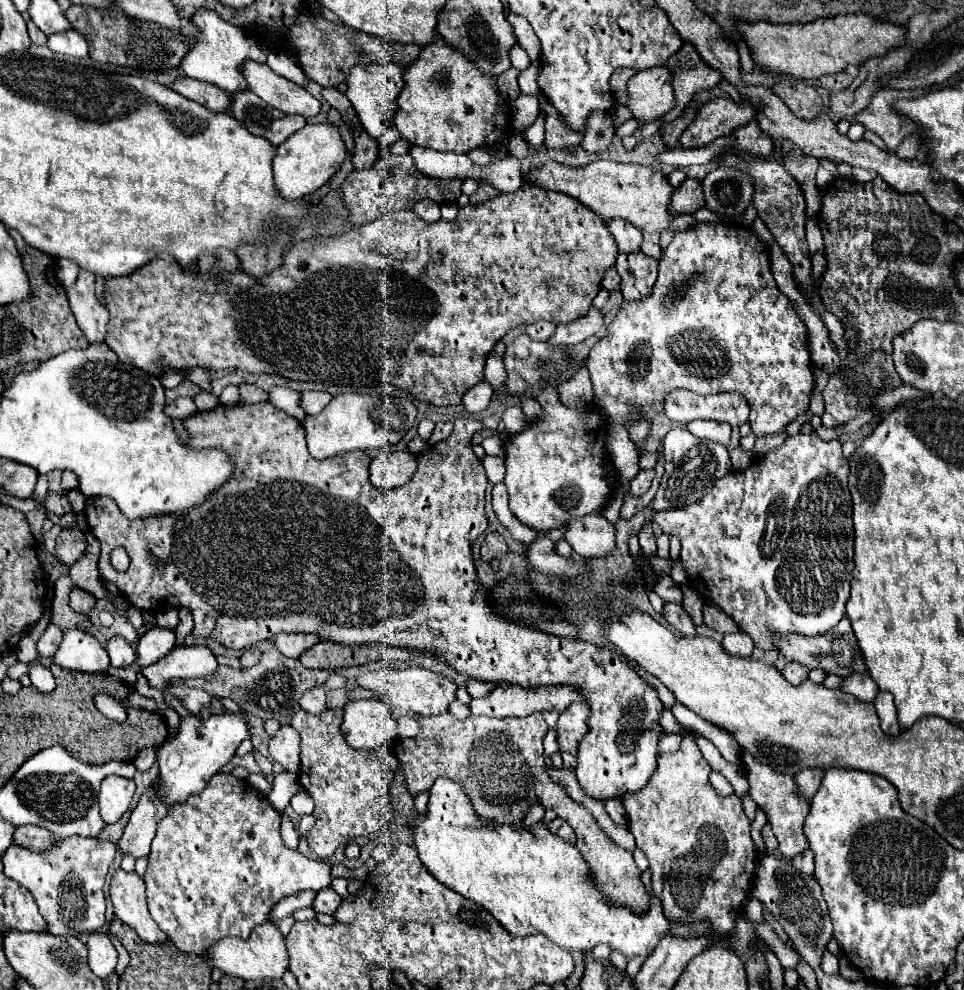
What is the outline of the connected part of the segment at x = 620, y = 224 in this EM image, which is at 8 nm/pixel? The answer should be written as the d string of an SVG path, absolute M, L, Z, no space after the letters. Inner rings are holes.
M620 218L608 220L606 222L610 234L614 236L618 250L620 252L632 252L632 250L640 250L640 242L642 242L642 232L636 230L630 222L624 222Z

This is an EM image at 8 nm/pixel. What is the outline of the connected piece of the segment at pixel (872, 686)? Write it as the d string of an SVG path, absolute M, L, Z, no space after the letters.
M852 674L844 678L842 690L852 694L854 698L862 700L862 702L874 702L876 694L878 694L878 686L876 682L870 678L870 674Z

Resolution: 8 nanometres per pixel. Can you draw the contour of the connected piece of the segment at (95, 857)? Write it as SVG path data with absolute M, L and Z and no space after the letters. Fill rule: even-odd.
M82 836L62 840L52 852L32 852L12 844L2 856L4 874L34 894L40 914L48 922L48 932L58 936L92 934L106 922L102 886L116 850L112 842Z

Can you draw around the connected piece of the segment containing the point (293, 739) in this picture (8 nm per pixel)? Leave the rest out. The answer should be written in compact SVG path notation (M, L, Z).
M282 726L270 738L270 758L288 772L298 772L300 766L300 736L292 726Z

